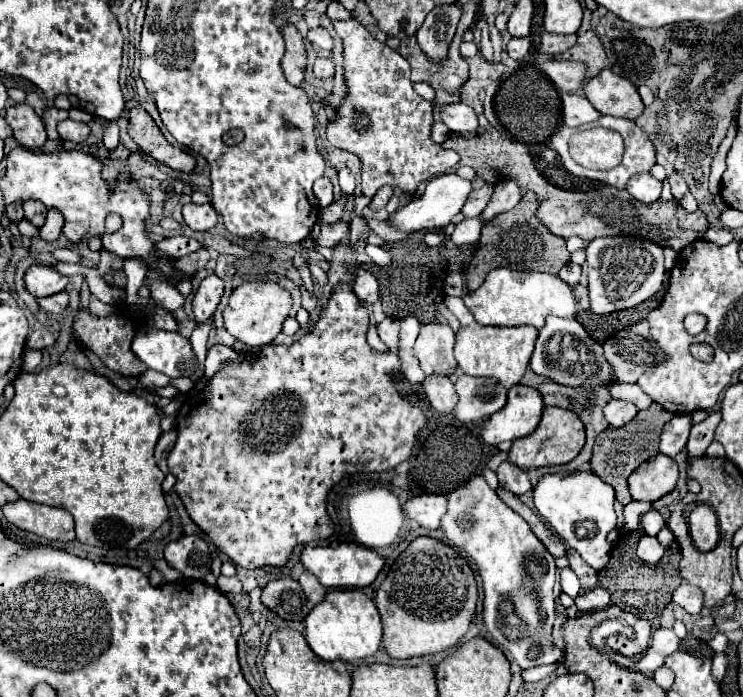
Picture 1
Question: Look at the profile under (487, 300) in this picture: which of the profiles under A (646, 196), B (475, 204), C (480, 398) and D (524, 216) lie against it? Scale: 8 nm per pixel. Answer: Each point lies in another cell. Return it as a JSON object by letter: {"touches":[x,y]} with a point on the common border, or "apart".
{"A":"apart","B":"apart","C":"apart","D":{"touches":[513,270]}}

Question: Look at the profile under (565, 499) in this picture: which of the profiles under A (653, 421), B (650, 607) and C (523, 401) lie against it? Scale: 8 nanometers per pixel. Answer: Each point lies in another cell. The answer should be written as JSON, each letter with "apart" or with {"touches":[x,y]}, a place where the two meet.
{"A":{"touches":[606,482]},"B":{"touches":[608,559]},"C":"apart"}

